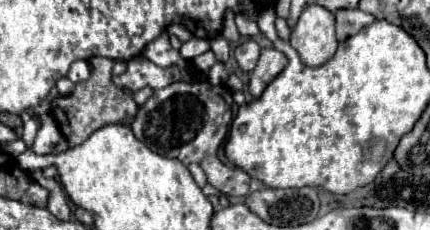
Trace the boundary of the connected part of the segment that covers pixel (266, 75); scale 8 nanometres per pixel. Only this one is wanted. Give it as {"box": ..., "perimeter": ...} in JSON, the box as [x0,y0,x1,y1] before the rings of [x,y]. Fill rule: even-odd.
{"box":[249,48,287,98],"perimeter":[[[263,48],[259,62],[255,66],[255,70],[251,72],[251,80],[249,80],[249,90],[251,94],[257,98],[265,86],[287,66],[287,56],[275,48]]]}

